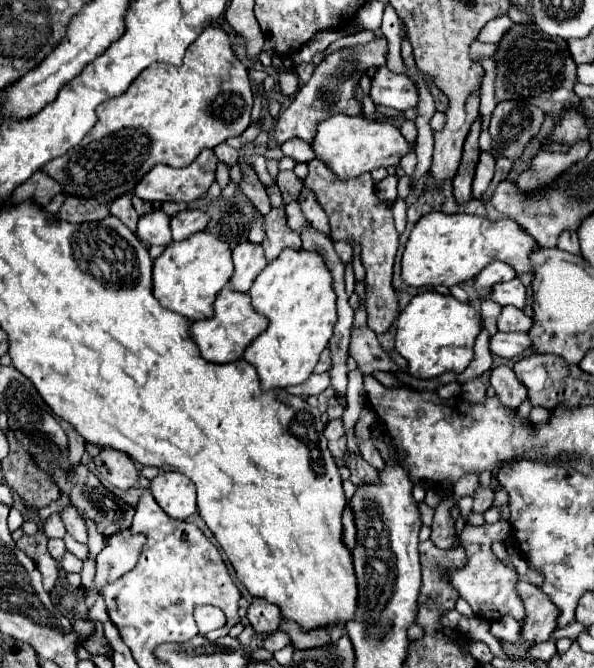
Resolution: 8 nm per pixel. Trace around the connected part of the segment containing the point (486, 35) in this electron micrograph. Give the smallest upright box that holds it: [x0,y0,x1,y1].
[477,16,513,42]

